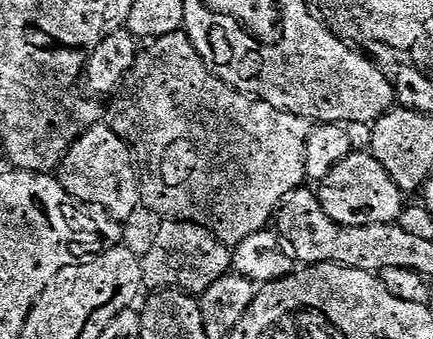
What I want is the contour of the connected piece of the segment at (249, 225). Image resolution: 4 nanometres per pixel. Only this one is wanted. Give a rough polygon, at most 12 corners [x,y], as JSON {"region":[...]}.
{"region":[[184,30],[133,68],[144,206],[233,249],[306,182],[310,120]]}

